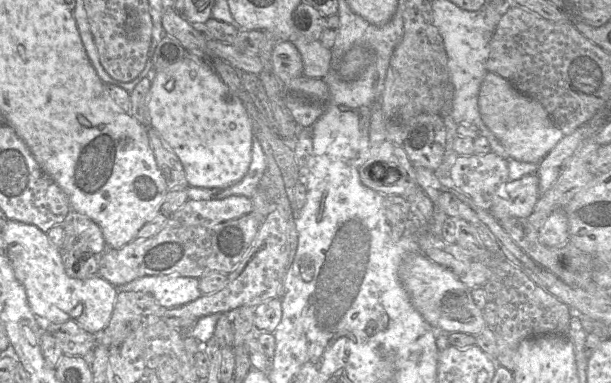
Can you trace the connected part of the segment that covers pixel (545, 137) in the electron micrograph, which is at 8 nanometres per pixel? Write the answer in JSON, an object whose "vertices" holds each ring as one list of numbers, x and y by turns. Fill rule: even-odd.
{"vertices":[[494,72,485,75,478,96,481,119,496,136,510,158,525,163,540,163,563,138,544,106,521,92]]}

